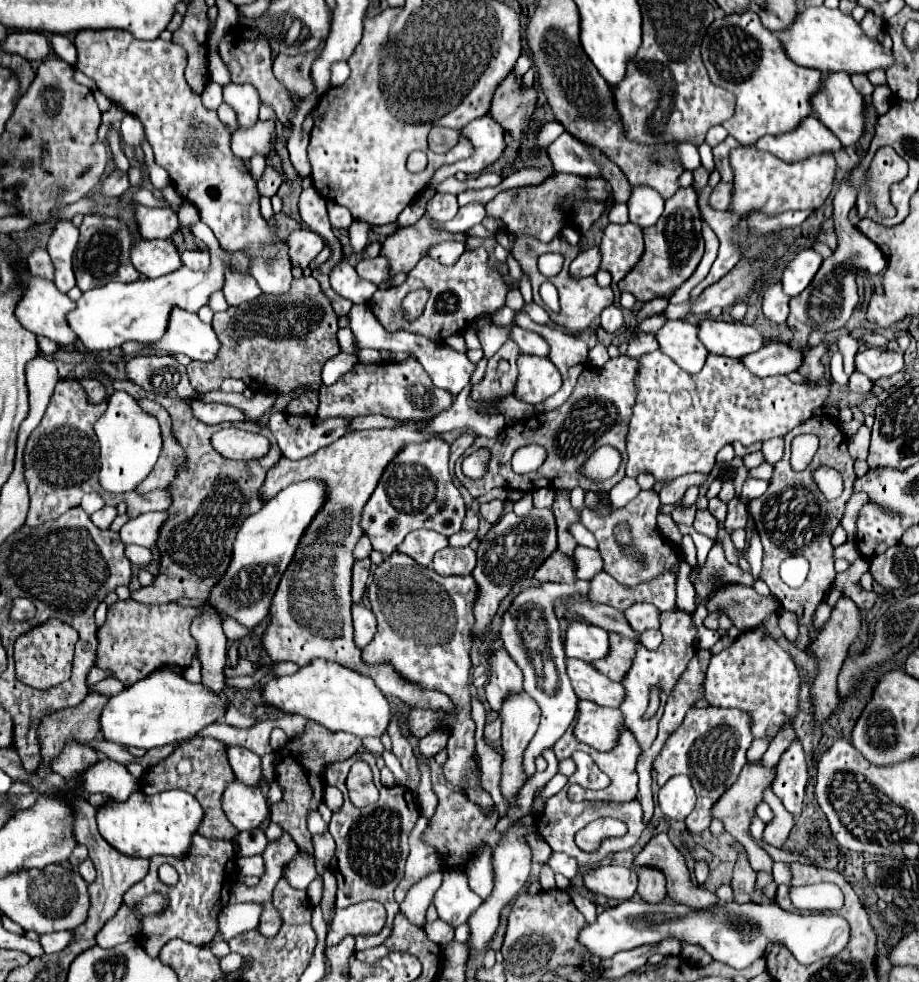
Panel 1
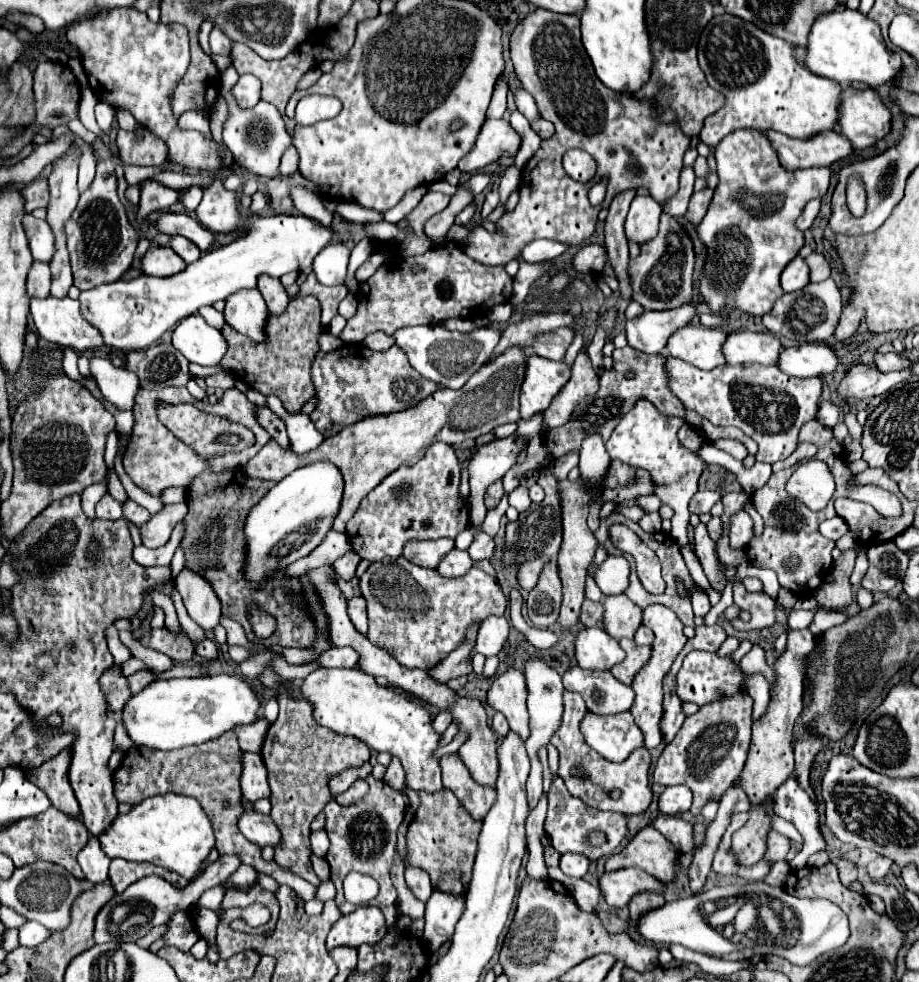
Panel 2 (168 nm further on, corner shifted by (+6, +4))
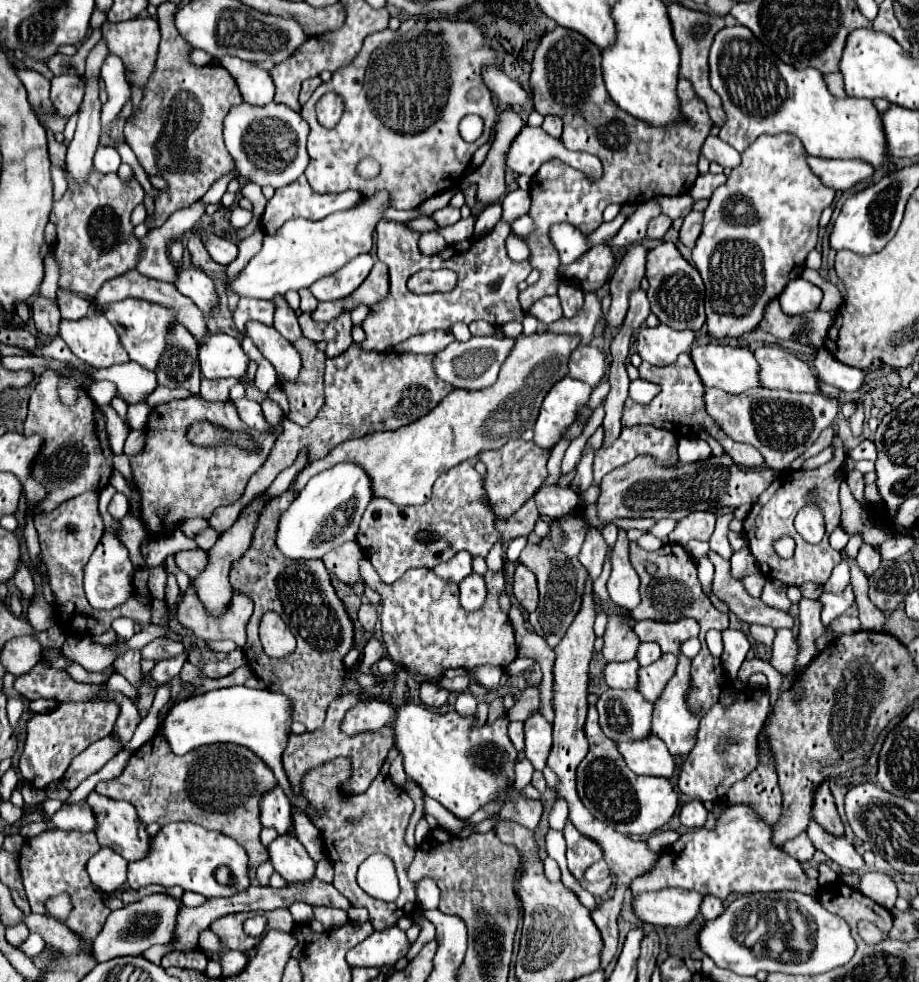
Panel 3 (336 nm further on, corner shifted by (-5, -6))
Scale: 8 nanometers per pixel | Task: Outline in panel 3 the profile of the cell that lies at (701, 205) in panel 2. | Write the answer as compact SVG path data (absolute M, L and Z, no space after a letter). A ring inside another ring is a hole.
M690 212L686 218L684 218L684 224L680 228L680 240L686 244L686 246L694 246L696 244L696 238L700 236L700 226L702 226L702 220L704 220L704 212Z

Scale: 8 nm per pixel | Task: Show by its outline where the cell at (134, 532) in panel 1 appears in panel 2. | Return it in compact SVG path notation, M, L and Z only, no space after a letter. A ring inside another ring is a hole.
M181 502L181 504L167 504L159 514L153 514L151 520L145 526L141 526L143 546L147 548L165 546L171 536L171 530L179 520L185 518L187 510L189 510L187 502Z

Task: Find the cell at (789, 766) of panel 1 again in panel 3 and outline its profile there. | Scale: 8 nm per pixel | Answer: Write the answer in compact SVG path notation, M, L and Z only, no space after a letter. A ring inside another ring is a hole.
M810 818L806 834L808 834L810 842L816 846L816 850L822 850L832 862L840 864L848 872L858 872L858 870L864 868L864 860L854 850L854 846L844 836L834 838L832 834L828 834L814 818Z

